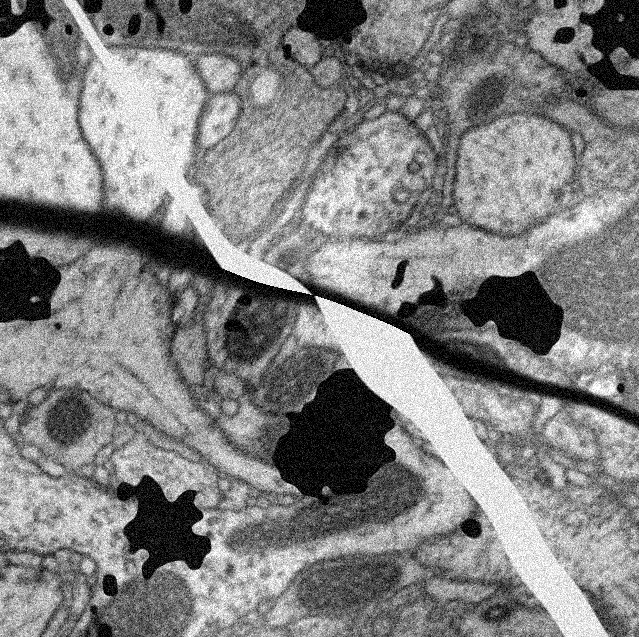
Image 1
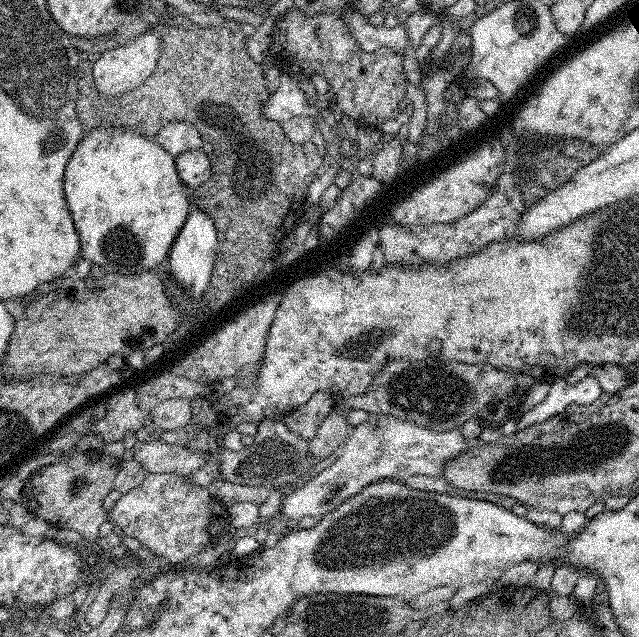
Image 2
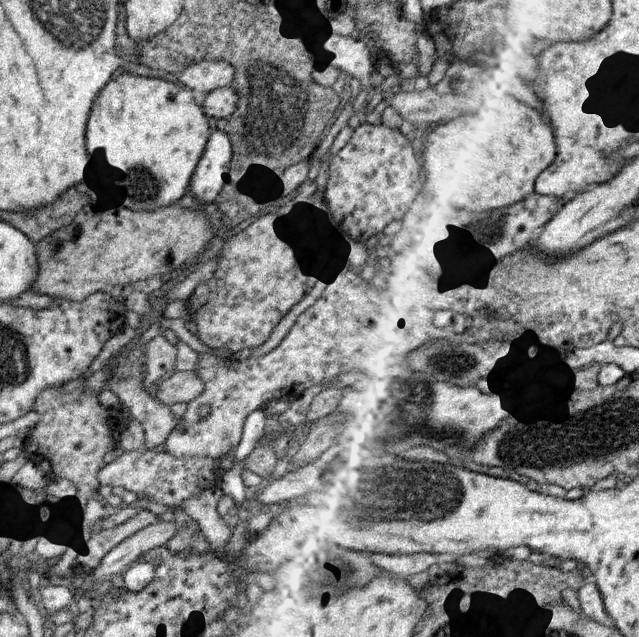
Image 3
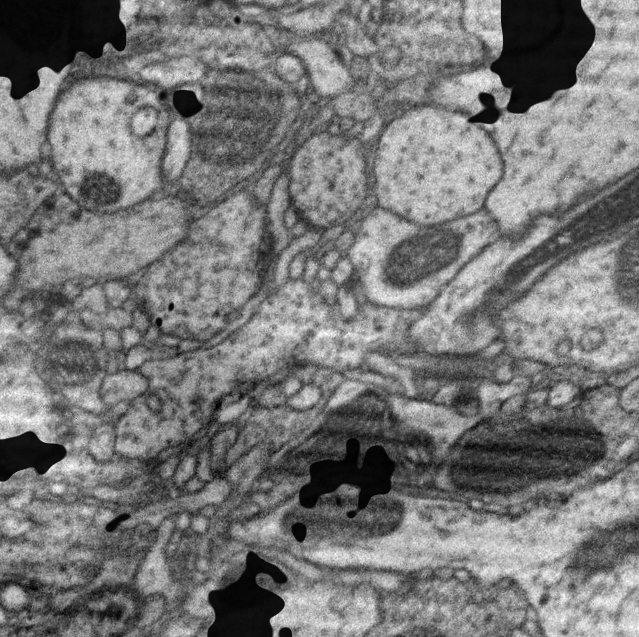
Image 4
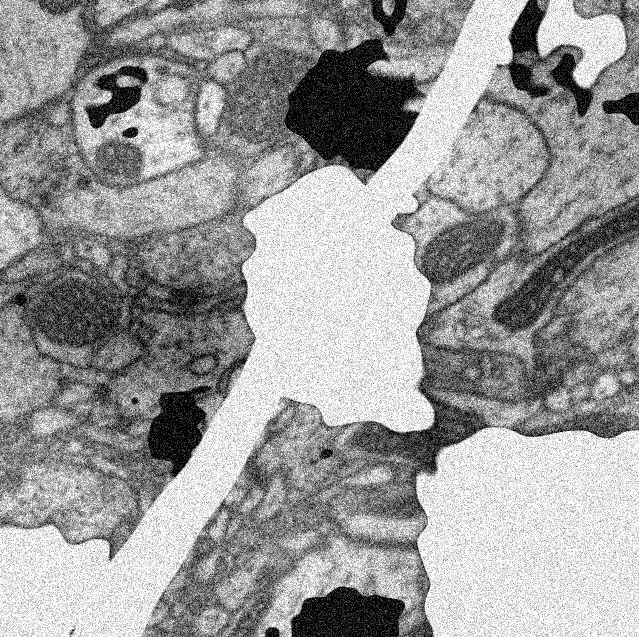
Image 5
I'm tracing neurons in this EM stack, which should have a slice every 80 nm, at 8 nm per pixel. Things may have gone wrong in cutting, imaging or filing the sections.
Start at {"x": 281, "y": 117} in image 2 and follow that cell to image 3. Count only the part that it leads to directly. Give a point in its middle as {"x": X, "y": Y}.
{"x": 357, "y": 58}

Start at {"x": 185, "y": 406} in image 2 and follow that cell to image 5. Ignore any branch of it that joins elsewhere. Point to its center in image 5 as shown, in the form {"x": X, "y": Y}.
{"x": 127, "y": 348}

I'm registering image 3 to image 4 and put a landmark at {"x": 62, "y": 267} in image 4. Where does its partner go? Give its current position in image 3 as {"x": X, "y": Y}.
{"x": 107, "y": 273}

